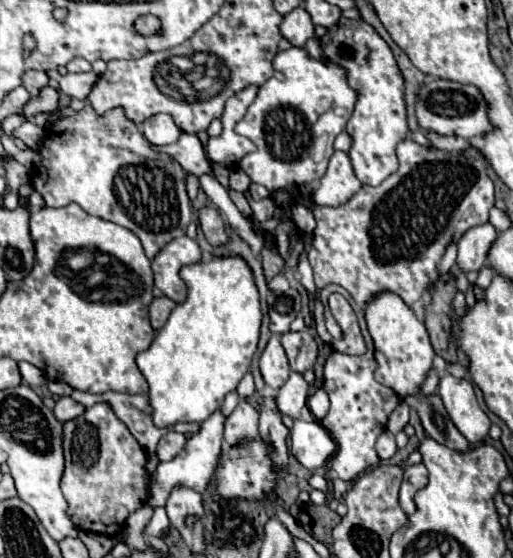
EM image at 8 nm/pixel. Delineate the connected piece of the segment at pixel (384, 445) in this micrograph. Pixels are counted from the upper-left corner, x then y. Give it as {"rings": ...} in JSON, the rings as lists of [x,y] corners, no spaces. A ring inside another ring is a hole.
{"rings":[[[385,430],[385,432],[379,436],[379,440],[377,440],[377,454],[379,454],[381,460],[389,460],[395,452],[397,452],[395,436],[393,436],[389,430]]]}

